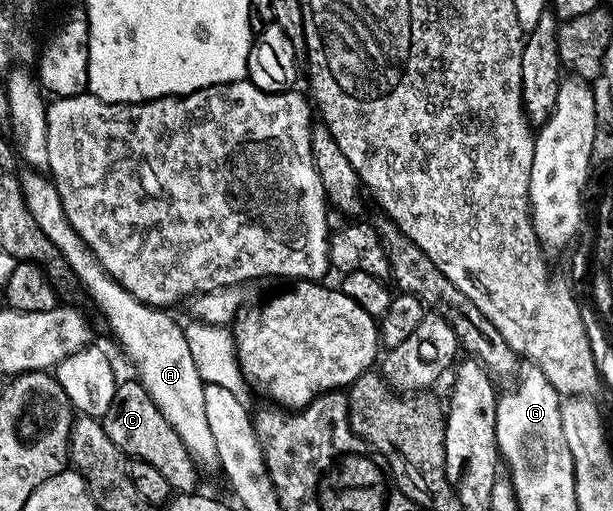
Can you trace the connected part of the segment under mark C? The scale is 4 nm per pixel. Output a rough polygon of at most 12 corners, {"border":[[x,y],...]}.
{"border":[[136,378],[100,416],[126,457],[159,469],[177,493],[199,464]]}

